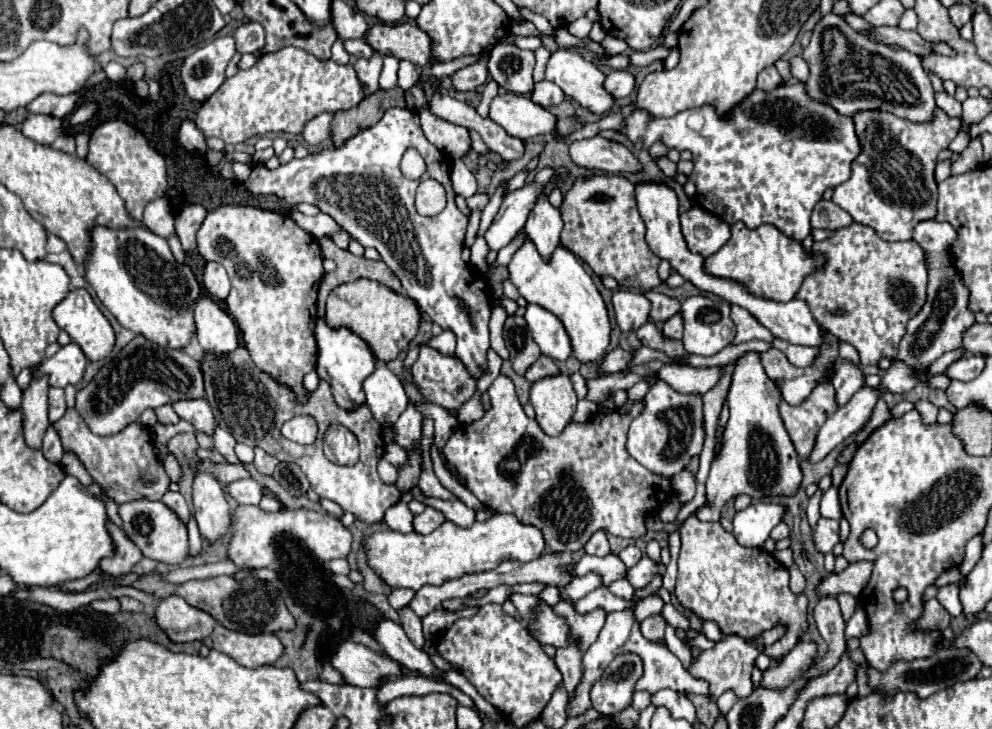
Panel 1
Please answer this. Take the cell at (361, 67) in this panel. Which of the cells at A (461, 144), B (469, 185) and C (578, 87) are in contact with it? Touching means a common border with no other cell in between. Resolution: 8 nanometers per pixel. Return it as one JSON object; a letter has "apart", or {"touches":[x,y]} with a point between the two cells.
{"A":"apart","B":"apart","C":"apart"}

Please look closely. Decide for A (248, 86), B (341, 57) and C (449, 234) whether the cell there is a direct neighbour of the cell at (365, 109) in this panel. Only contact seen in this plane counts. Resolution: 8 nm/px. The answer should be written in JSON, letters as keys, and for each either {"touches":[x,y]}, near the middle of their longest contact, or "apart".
{"A":{"touches":[349,108]},"B":"apart","C":{"touches":[369,126]}}

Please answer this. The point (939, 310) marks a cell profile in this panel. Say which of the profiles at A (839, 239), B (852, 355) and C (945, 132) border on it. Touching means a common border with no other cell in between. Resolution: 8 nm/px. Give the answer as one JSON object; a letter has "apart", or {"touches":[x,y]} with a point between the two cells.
{"A":{"touches":[926,293]},"B":"apart","C":{"touches":[918,223]}}

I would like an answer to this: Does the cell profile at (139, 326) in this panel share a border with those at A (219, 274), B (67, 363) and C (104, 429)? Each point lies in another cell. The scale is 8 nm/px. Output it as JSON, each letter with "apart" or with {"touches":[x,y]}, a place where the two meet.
{"A":{"touches":[201,284]},"B":"apart","C":{"touches":[155,343]}}

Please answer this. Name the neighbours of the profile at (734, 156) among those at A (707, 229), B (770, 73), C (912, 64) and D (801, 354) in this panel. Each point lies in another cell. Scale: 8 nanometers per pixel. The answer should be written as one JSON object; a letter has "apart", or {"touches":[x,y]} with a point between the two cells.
{"A":{"touches":[712,213]},"B":{"touches":[769,90]},"C":{"touches":[825,103]},"D":"apart"}

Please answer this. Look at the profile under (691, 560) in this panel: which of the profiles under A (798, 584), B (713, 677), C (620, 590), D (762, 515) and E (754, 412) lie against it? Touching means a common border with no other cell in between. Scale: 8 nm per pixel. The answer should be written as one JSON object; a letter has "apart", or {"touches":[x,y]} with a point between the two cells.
{"A":{"touches":[789,584]},"B":{"touches":[760,636]},"C":"apart","D":{"touches":[744,545]},"E":{"touches":[710,522]}}

